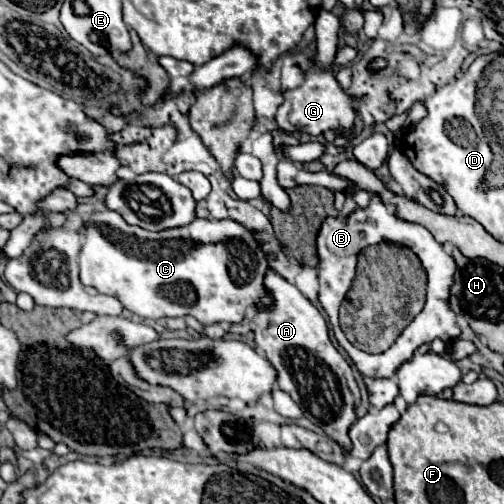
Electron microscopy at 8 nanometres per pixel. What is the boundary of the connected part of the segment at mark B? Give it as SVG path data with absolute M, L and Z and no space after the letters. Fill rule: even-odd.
M372 196L370 206L364 210L356 210L352 212L352 216L348 218L326 218L322 222L320 234L318 234L318 282L320 282L320 292L318 292L318 300L322 304L322 308L326 310L334 336L338 340L338 344L348 352L350 360L354 362L354 366L358 368L358 372L366 378L392 378L396 372L396 366L400 366L400 362L406 362L408 358L412 358L412 354L426 342L432 342L434 338L440 338L444 342L452 342L460 336L460 328L456 326L456 314L452 314L450 306L448 306L448 296L450 296L450 286L452 286L452 274L454 274L454 260L442 250L442 244L438 244L430 232L420 226L420 224L412 224L412 222L404 222L396 216L392 206L386 206L380 202L380 198ZM382 242L394 242L394 244L402 244L406 248L410 248L422 262L426 274L428 274L428 296L426 296L426 304L424 310L402 330L402 334L398 336L398 340L380 354L368 354L358 350L356 346L352 346L348 342L348 338L344 336L344 332L340 330L338 324L338 308L342 304L342 300L346 298L348 290L352 288L352 282L356 278L356 262L358 262L358 254L370 246L370 244L382 244Z

